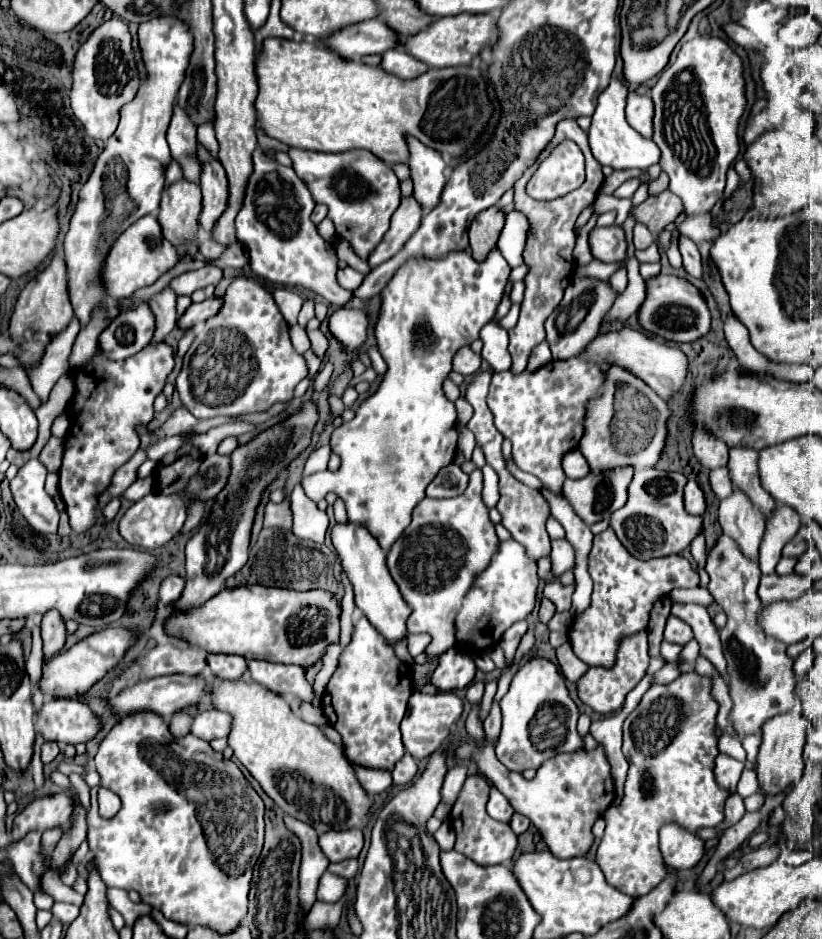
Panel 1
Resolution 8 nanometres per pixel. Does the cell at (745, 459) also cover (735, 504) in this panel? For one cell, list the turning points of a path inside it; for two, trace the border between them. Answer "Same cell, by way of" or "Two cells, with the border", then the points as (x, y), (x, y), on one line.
Two cells, with the border (733, 488), (740, 488), (741, 492), (746, 493), (754, 502), (754, 505), (757, 505), (758, 509), (764, 513), (766, 519)

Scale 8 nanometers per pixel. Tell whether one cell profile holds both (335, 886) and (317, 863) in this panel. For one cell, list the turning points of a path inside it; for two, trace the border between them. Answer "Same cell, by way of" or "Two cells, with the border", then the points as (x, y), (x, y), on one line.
Two cells, with the border (317, 900), (317, 890), (320, 879), (322, 878), (322, 875), (328, 870)

